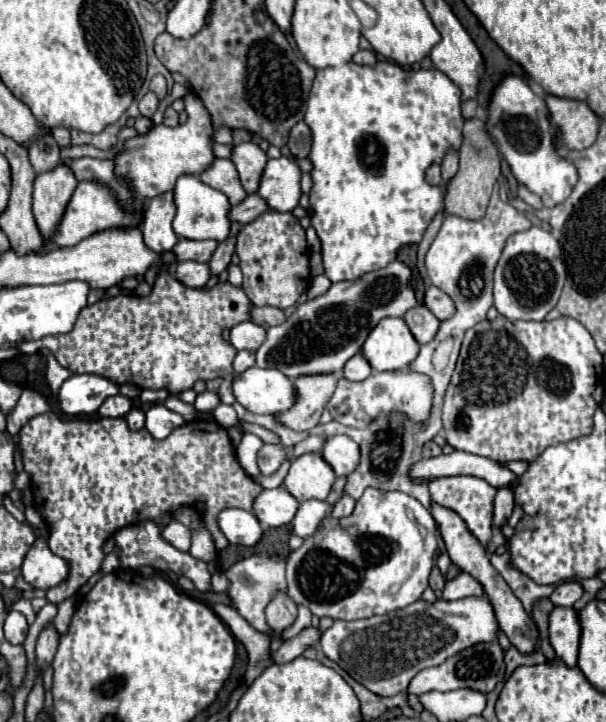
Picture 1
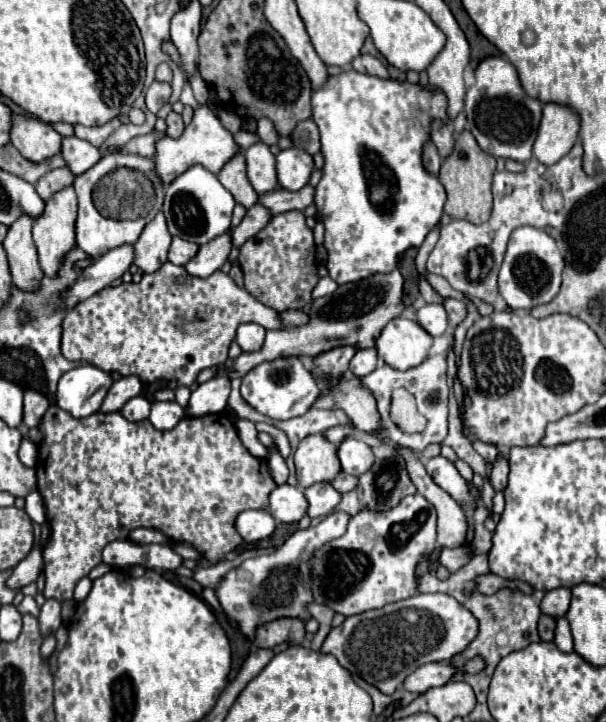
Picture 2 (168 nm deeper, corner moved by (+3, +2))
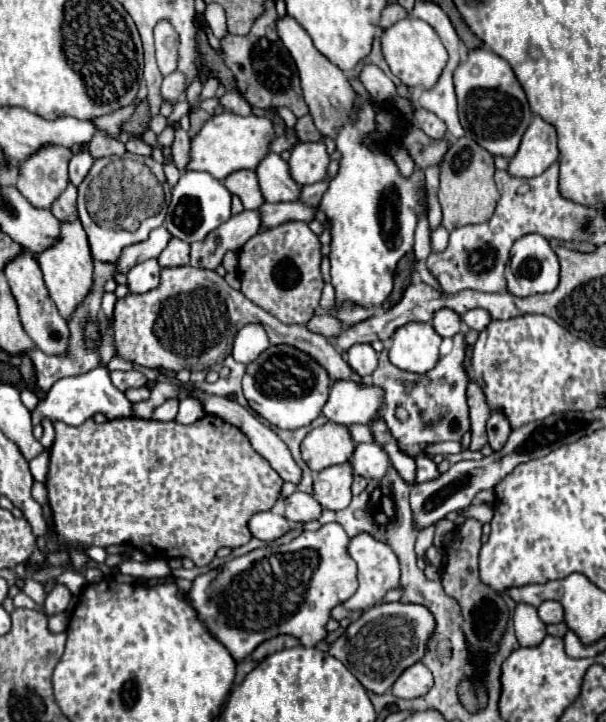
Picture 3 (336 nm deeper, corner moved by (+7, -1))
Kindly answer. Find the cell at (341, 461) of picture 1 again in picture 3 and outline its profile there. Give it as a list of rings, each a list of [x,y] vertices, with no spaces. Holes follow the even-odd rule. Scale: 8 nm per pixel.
[[[358,443],[354,447],[350,463],[354,473],[366,479],[380,479],[390,465],[388,455],[376,443]]]

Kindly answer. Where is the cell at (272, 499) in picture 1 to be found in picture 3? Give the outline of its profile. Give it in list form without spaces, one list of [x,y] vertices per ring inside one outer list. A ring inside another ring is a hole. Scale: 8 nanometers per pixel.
[[[294,491],[290,497],[282,499],[284,501],[284,517],[288,521],[294,523],[306,523],[312,519],[318,519],[322,513],[322,507],[318,505],[318,501],[302,491]]]

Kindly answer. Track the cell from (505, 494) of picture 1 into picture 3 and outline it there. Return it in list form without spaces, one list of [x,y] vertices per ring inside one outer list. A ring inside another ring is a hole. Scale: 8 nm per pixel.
[[[494,411],[488,419],[488,445],[492,447],[492,451],[500,451],[500,447],[504,447],[506,439],[510,435],[510,425],[506,421],[506,417],[498,411]]]

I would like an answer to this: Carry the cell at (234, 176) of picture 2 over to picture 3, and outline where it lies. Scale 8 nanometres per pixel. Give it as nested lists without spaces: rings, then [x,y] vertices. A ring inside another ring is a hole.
[[[242,169],[242,171],[234,171],[224,179],[224,187],[232,193],[238,195],[244,209],[258,209],[264,203],[264,197],[258,189],[258,179],[256,173],[250,169]]]

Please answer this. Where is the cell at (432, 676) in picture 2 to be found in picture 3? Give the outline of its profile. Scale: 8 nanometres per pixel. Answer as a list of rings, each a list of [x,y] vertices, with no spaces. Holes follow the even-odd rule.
[[[414,663],[408,667],[392,687],[392,693],[402,699],[416,699],[428,693],[432,687],[432,673],[424,663]]]

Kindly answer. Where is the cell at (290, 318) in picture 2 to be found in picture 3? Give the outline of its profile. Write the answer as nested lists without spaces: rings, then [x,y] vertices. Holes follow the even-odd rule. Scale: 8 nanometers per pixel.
[[[316,313],[316,315],[306,323],[306,327],[308,327],[310,331],[316,331],[316,333],[324,335],[324,337],[336,337],[336,335],[342,333],[342,327],[340,327],[338,319],[334,319],[330,313]]]

